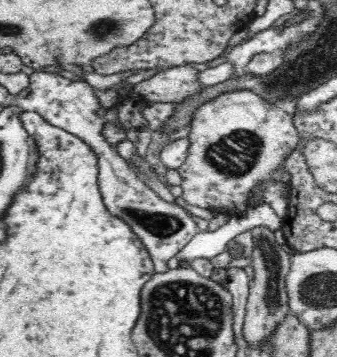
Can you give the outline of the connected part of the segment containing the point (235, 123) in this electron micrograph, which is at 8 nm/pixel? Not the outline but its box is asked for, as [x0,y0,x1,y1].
[178,90,299,216]

